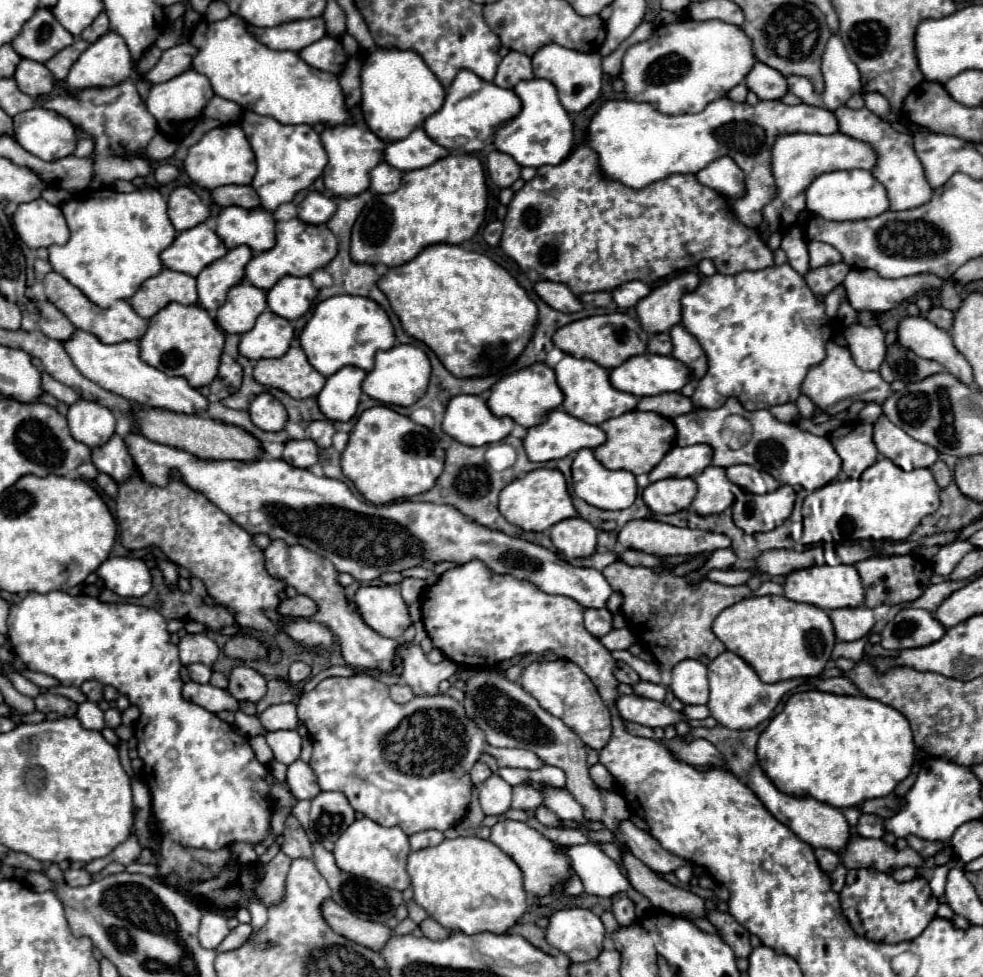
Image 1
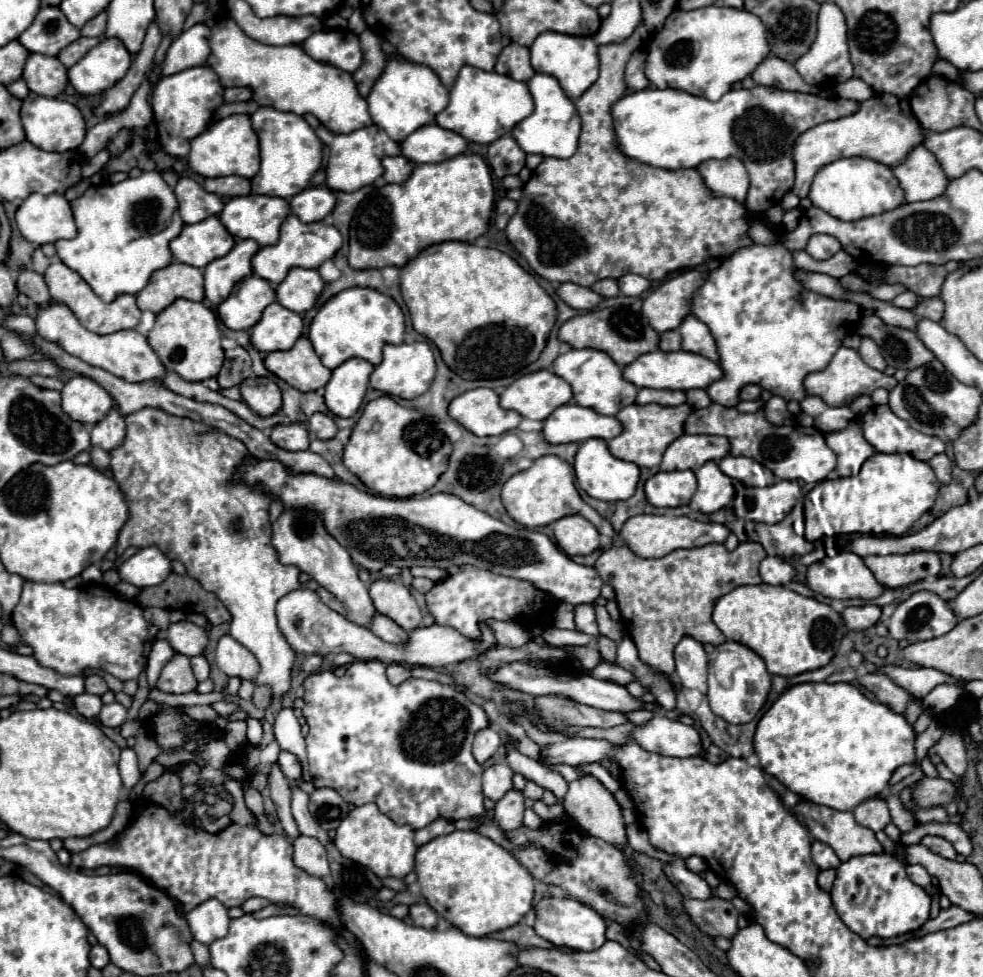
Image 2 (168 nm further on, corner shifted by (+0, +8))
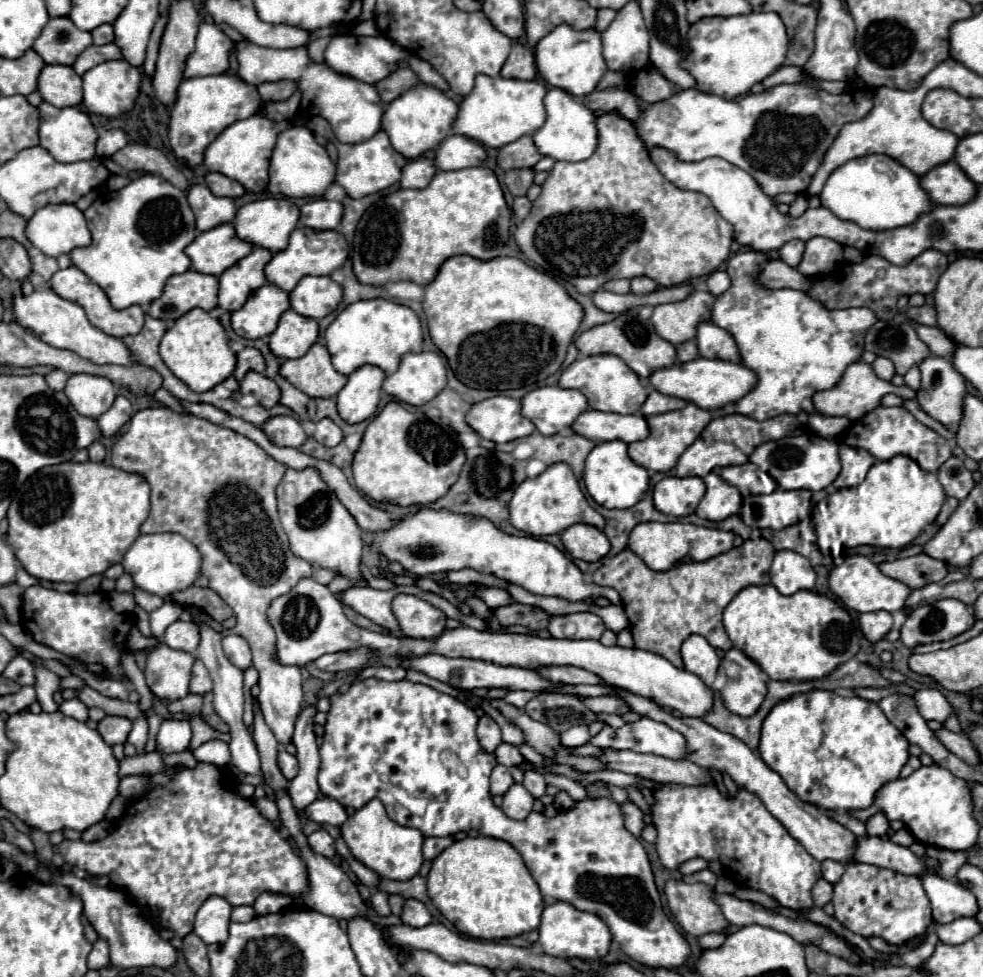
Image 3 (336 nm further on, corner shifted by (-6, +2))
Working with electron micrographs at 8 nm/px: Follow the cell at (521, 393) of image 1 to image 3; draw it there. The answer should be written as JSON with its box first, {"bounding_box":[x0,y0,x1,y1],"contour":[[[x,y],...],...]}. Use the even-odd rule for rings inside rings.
{"bounding_box":[521,387,589,435],"contour":[[[539,387],[527,393],[521,413],[533,421],[541,435],[557,435],[569,429],[573,421],[589,409],[589,403],[581,391],[553,387]]]}

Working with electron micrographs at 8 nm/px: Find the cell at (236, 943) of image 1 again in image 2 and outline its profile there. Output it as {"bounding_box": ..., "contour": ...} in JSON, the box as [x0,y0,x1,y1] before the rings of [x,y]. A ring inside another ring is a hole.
{"bounding_box":[253,905,299,919],"contour":[[[269,905],[269,907],[265,907],[265,909],[259,909],[259,911],[255,911],[255,913],[253,913],[253,917],[257,917],[257,919],[263,919],[263,917],[271,917],[271,915],[283,915],[283,913],[287,913],[287,915],[295,915],[295,913],[299,913],[299,911],[297,911],[297,909],[291,909],[291,907]]]}

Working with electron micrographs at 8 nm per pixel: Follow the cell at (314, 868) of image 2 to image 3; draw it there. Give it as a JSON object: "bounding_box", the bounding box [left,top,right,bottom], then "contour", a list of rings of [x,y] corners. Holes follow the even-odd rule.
{"bounding_box":[309,829,337,857],"contour":[[[317,829],[309,835],[309,845],[313,851],[317,851],[319,855],[325,855],[325,857],[333,857],[337,851],[335,851],[335,841],[333,837],[325,831],[325,829]]]}

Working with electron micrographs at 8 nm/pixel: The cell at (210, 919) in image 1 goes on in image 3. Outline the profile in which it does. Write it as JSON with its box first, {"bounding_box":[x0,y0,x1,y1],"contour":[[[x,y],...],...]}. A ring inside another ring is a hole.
{"bounding_box":[193,897,233,945],"contour":[[[209,897],[197,911],[193,933],[199,935],[207,945],[223,943],[227,939],[227,929],[231,923],[231,909],[233,907],[223,897]]]}

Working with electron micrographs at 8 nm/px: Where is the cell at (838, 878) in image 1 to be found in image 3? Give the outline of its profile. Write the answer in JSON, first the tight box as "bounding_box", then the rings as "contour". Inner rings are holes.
{"bounding_box":[811,879,833,907],"contour":[[[819,879],[819,881],[813,885],[813,889],[811,889],[811,897],[813,897],[813,903],[815,903],[817,907],[823,907],[823,905],[829,903],[831,897],[833,897],[833,885],[827,883],[825,879]]]}

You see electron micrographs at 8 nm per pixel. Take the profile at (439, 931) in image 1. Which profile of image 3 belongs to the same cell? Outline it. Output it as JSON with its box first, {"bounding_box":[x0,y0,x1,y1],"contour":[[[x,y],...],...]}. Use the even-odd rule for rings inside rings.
{"bounding_box":[399,899,431,927],"contour":[[[405,899],[405,905],[399,917],[405,925],[411,925],[411,927],[425,927],[431,923],[431,915],[427,907],[417,899]]]}

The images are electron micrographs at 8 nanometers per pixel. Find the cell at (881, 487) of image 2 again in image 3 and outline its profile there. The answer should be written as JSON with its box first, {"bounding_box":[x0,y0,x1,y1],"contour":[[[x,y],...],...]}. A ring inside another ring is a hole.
{"bounding_box":[812,455,945,558],"contour":[[[895,455],[889,461],[877,461],[867,479],[857,487],[839,489],[833,495],[828,493],[829,512],[826,497],[812,510],[812,523],[817,545],[824,555],[836,558],[845,548],[871,545],[885,549],[907,547],[925,525],[933,523],[945,501],[945,491],[937,481],[937,473],[923,471],[905,455]],[[829,513],[833,519],[829,519]],[[835,519],[835,521],[834,521]]]}

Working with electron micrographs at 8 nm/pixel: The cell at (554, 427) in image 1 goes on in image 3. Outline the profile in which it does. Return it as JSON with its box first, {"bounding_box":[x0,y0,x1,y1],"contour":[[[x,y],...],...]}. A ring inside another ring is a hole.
{"bounding_box":[573,411,649,443],"contour":[[[585,411],[573,423],[573,431],[593,439],[595,443],[603,441],[643,441],[649,437],[649,425],[643,415],[619,415],[603,411]]]}

